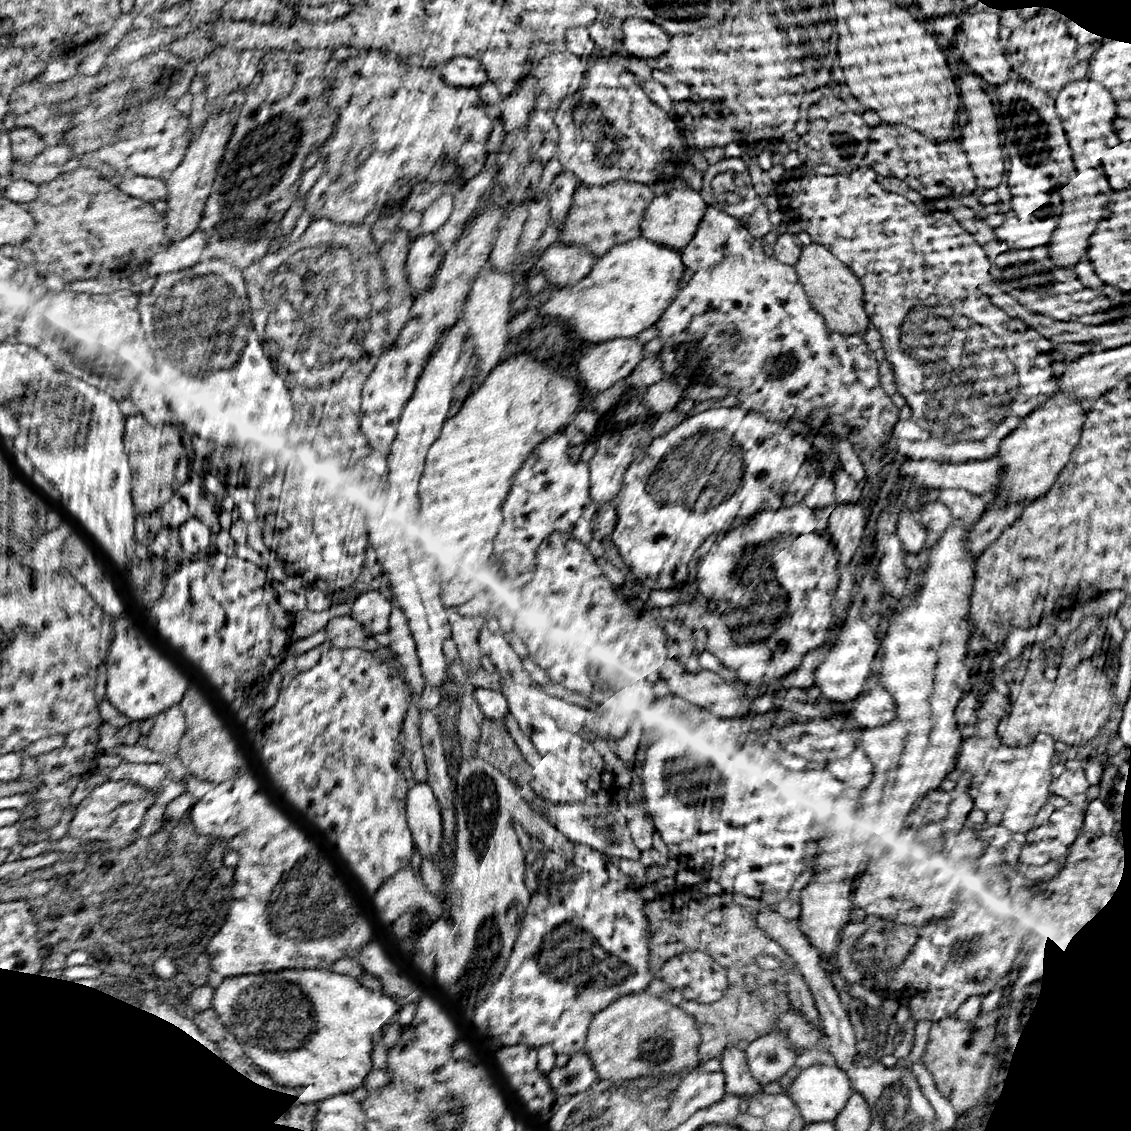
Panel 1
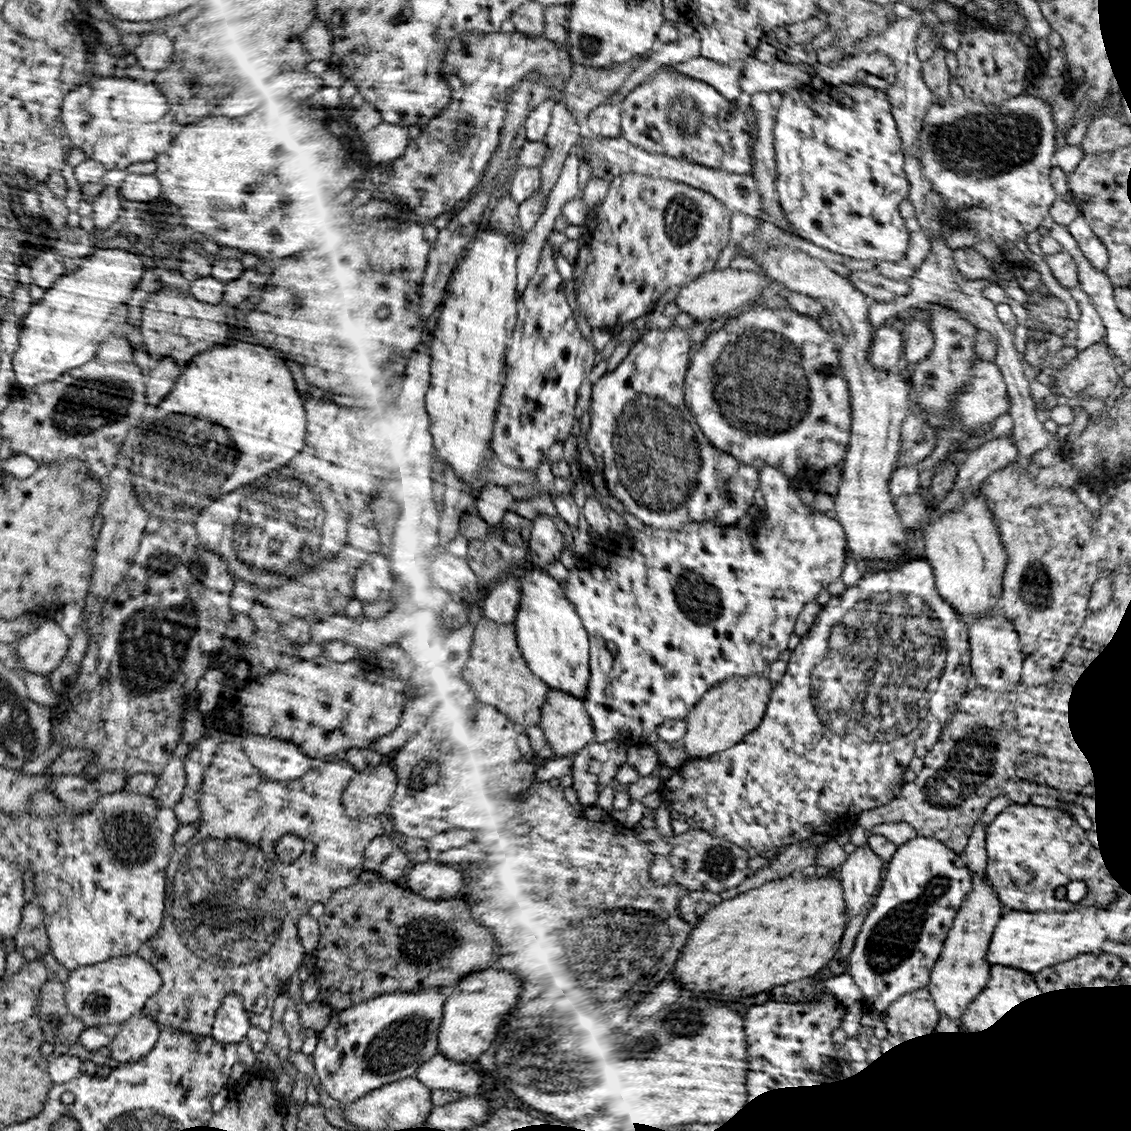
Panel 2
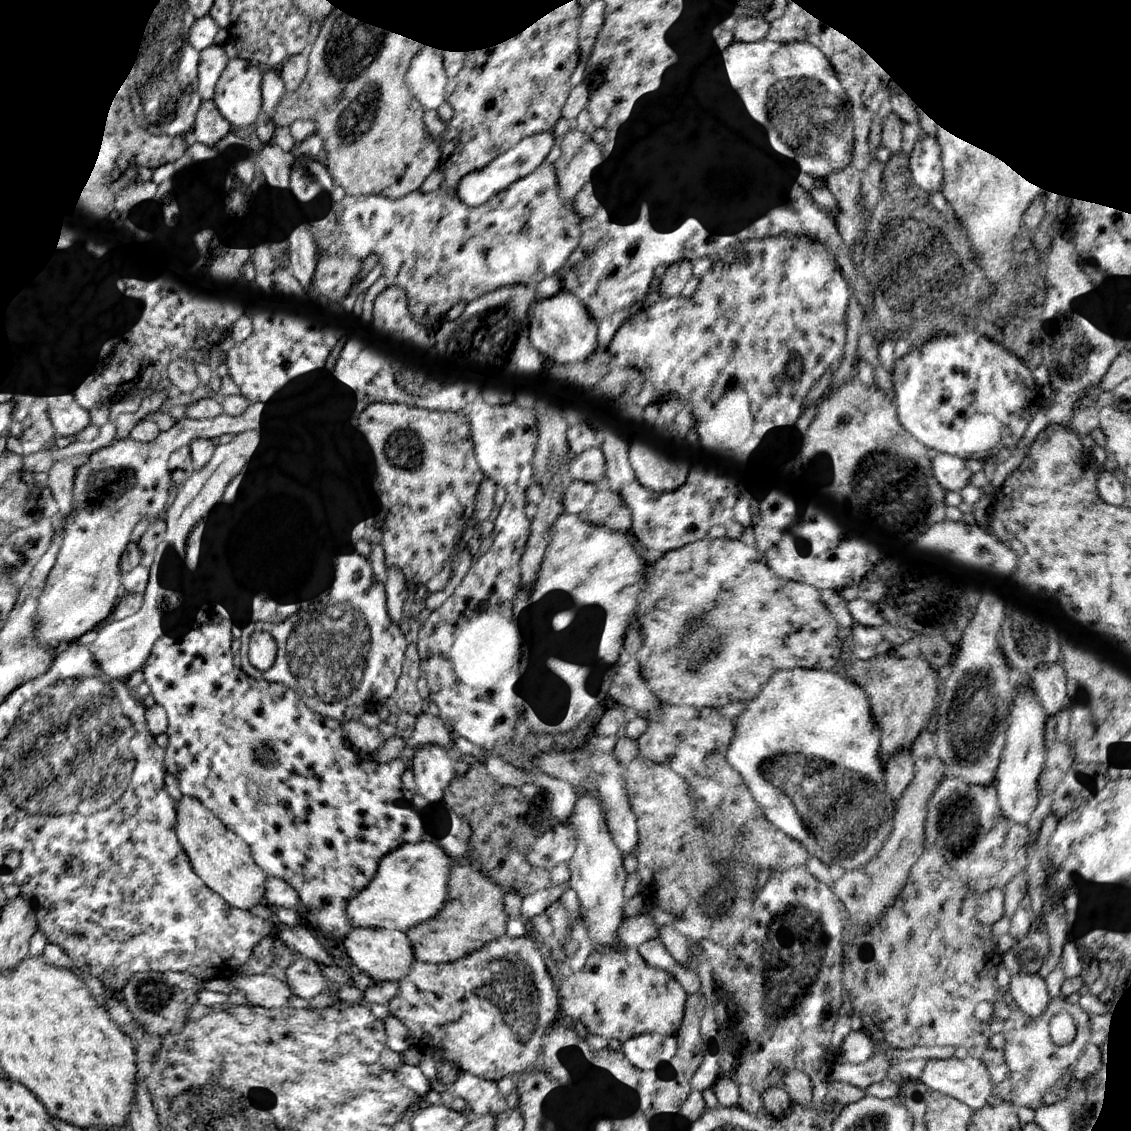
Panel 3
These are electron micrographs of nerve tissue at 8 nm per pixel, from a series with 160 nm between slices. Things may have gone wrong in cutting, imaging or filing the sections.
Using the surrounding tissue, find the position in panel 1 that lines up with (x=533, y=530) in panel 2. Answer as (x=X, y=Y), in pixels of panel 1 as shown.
(x=580, y=384)

